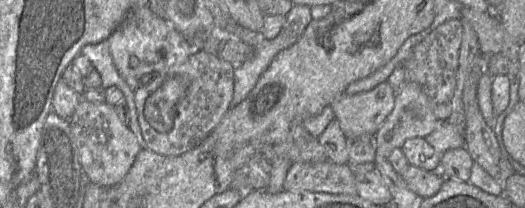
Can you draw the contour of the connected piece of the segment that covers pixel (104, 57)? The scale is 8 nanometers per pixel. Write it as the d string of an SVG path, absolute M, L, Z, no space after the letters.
M106 39L99 43L85 45L82 48L81 54L85 55L92 63L93 68L99 72L102 78L101 88L103 90L110 86L116 86L121 90L130 111L129 129L136 136L140 148L147 148L138 121L134 91L130 89L115 68L108 40Z

